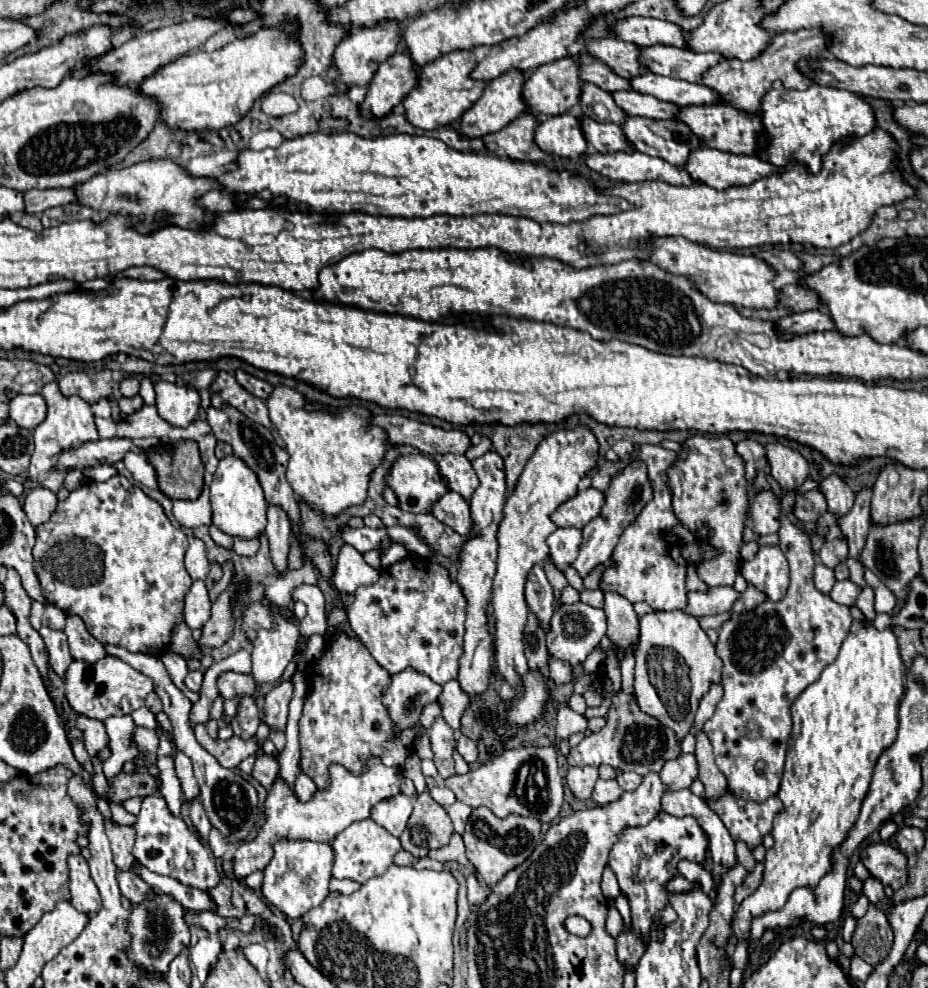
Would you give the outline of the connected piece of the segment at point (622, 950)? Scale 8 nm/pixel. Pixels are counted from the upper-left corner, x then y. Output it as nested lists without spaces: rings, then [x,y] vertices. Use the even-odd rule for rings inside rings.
[[[624,929],[616,937],[616,951],[618,951],[618,961],[622,963],[624,969],[636,969],[646,947],[630,929]]]

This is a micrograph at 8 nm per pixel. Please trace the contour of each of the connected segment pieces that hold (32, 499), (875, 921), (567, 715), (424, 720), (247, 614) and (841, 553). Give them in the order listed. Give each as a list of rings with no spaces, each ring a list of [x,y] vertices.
[[[36,487],[32,489],[28,495],[26,495],[26,501],[24,501],[24,513],[28,515],[30,523],[34,527],[42,525],[44,521],[48,521],[48,517],[54,513],[56,509],[56,495],[46,489],[46,487]]]
[[[870,905],[868,913],[862,919],[858,919],[856,931],[852,935],[855,954],[867,963],[875,965],[886,958],[893,940],[892,927],[886,915]]]
[[[560,703],[558,717],[556,717],[556,737],[566,739],[572,733],[586,731],[586,729],[588,729],[588,721],[582,715],[578,715],[576,711],[572,711],[566,703]]]
[[[428,703],[428,705],[422,709],[420,725],[422,725],[426,731],[430,731],[430,725],[432,725],[432,721],[434,721],[438,715],[440,715],[440,707],[438,707],[438,703]]]
[[[250,603],[244,609],[244,613],[242,613],[242,631],[244,631],[244,635],[246,635],[250,645],[254,643],[254,639],[256,639],[260,629],[268,629],[270,631],[274,627],[276,627],[276,623],[274,623],[274,617],[272,617],[268,605]]]
[[[832,539],[824,543],[818,555],[820,555],[820,563],[824,563],[828,569],[834,569],[838,563],[848,559],[848,545],[842,539]]]

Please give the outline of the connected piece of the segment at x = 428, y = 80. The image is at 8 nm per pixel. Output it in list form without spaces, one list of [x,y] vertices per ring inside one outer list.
[[[452,51],[428,65],[424,65],[418,73],[416,87],[404,97],[402,105],[406,109],[406,119],[424,131],[438,129],[444,125],[456,123],[466,109],[470,109],[484,89],[484,81],[472,81],[470,71],[476,67],[476,59],[472,51]]]

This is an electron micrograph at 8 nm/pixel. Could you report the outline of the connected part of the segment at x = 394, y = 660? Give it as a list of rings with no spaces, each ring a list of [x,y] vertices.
[[[406,557],[392,567],[380,573],[380,579],[372,585],[360,585],[354,593],[352,609],[348,609],[350,629],[358,639],[366,645],[372,657],[390,673],[402,673],[404,669],[414,669],[418,673],[428,675],[434,683],[444,685],[450,679],[456,679],[458,661],[464,653],[462,637],[464,637],[464,619],[466,619],[466,601],[460,593],[460,587],[450,577],[448,569],[440,563],[432,563],[420,557]]]

